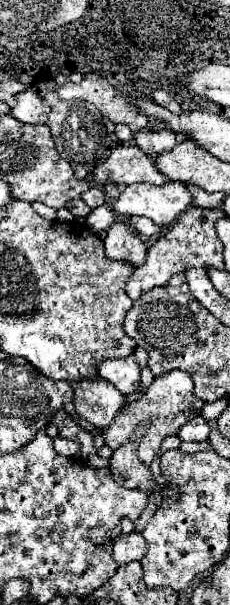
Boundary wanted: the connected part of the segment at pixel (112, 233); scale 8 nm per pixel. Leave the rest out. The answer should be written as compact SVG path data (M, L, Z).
M116 220L110 226L104 246L106 246L106 256L112 260L126 260L126 262L138 266L146 258L144 242L136 234L136 230L124 220Z

